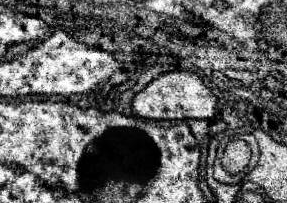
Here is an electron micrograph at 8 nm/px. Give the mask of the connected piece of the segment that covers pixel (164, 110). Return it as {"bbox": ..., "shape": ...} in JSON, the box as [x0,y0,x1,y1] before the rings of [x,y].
{"bbox":[133,70,217,120],"shape":[[[175,70],[157,76],[147,88],[143,88],[133,98],[133,110],[147,120],[187,120],[187,118],[211,120],[217,114],[217,98],[195,72]]]}

